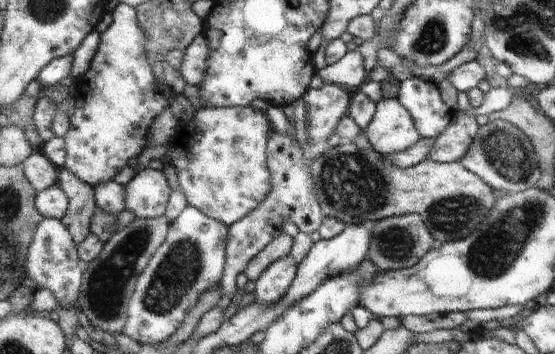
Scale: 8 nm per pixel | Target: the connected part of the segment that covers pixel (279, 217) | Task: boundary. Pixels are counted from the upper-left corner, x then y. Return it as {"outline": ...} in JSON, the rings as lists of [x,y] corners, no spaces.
{"outline":[[[274,133],[268,151],[268,171],[271,173],[271,189],[268,191],[268,196],[264,197],[248,216],[229,226],[227,259],[220,287],[222,293],[228,295],[230,299],[236,295],[236,277],[248,267],[252,258],[258,256],[270,241],[282,233],[281,225],[284,221],[292,221],[305,237],[318,231],[322,225],[323,213],[316,201],[314,181],[310,175],[311,161],[306,159],[296,136],[290,133]]]}

